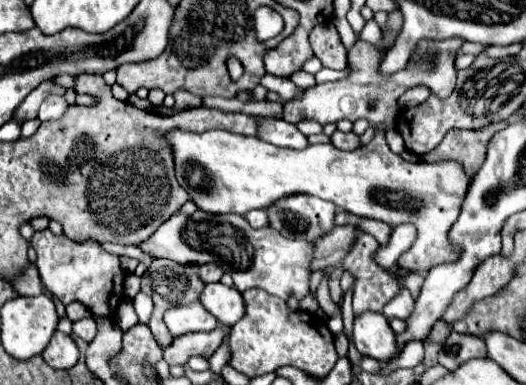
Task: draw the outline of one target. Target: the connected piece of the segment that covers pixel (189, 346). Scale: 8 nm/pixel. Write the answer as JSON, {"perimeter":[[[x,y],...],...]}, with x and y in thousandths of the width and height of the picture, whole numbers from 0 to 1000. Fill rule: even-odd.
{"perimeter":[[[418,844],[395,865],[342,870],[327,886],[323,901],[312,906],[312,938],[319,948],[350,948],[365,922],[380,922],[395,932],[418,901],[426,875],[430,875],[430,855]]]}

